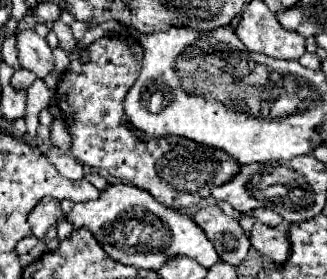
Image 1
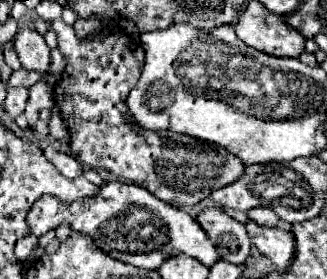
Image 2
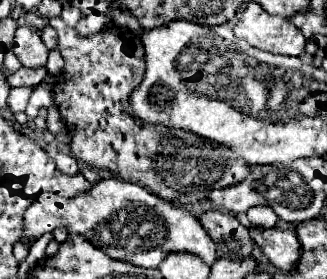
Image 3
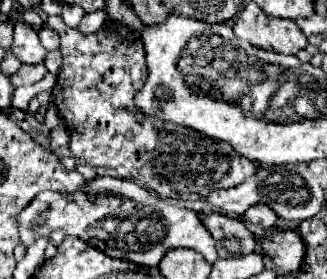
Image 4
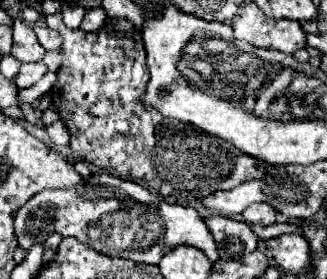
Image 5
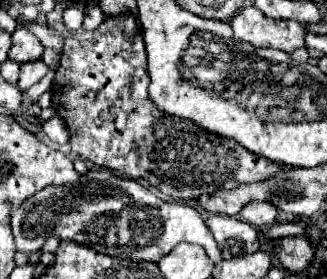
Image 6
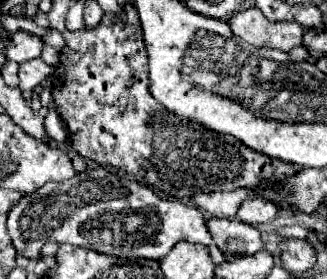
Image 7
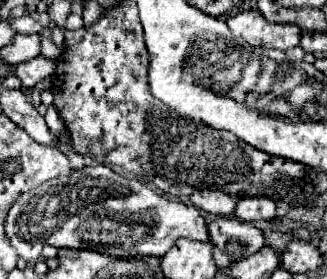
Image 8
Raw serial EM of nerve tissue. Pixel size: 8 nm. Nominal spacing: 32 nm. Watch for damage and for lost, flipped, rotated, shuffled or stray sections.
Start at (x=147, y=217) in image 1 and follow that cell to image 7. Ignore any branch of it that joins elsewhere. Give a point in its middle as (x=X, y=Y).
(x=123, y=219)

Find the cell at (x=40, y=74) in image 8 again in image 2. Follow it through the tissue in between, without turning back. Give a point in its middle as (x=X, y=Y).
(x=21, y=79)

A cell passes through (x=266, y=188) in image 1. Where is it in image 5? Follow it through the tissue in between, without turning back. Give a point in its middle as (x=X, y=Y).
(x=297, y=191)

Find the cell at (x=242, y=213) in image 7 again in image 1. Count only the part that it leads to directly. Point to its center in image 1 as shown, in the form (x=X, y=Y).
(x=269, y=218)

